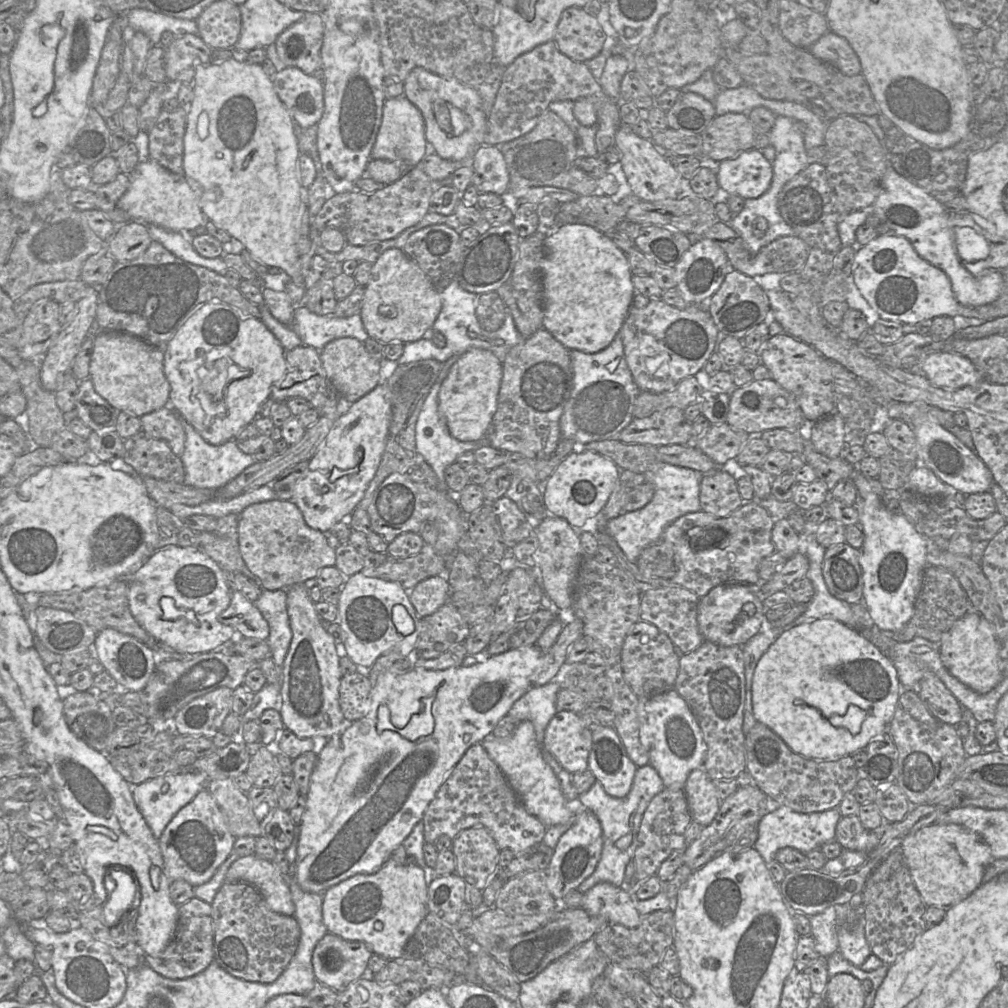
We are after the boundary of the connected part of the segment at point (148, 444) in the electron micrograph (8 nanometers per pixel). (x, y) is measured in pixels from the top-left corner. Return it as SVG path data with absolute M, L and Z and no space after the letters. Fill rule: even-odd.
M141 430L136 435L125 439L124 447L123 461L130 465L136 474L177 483L184 481L185 471L181 459L173 453L165 441L151 438Z

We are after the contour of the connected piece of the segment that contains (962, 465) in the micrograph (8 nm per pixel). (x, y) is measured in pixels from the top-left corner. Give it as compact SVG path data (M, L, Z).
M924 421L912 428L918 446L916 463L929 468L941 481L965 495L989 492L994 481L992 474L975 451L966 447L957 437L935 422Z

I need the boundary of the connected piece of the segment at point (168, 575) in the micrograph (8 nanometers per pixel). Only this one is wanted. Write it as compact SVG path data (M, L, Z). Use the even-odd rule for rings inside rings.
M168 545L155 550L151 557L128 578L129 608L135 620L157 642L182 654L200 654L220 650L239 634L232 626L222 624L219 615L231 601L224 570L201 549Z

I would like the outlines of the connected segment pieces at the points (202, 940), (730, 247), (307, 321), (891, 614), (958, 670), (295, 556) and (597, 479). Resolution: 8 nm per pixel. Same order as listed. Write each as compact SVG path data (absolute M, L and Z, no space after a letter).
M196 896L178 906L177 925L166 948L158 955L144 955L144 964L169 979L185 979L205 970L214 960L212 908Z
M720 220L703 230L699 234L687 235L691 240L699 241L701 239L709 239L718 244L726 253L734 270L737 270L749 277L764 275L768 273L781 274L781 279L789 273L800 272L804 267L808 255L808 245L797 236L780 237L759 250L758 253L750 253L741 237L729 226Z
M295 306L291 328L303 345L318 351L321 351L329 342L339 338L356 338L362 343L369 338L360 314L347 318L317 315L305 306Z
M858 492L854 506L864 534L860 551L864 606L877 626L884 632L901 630L912 618L926 562L926 539L900 512L889 510L881 498Z
M969 612L957 620L942 637L939 649L940 659L949 673L979 694L991 691L1004 677L995 625L978 612Z
M271 500L246 507L239 515L237 533L240 554L261 580L262 589L275 591L303 584L316 578L320 569L336 564L335 549L327 543L325 533L309 527L292 501Z
M577 449L556 467L544 486L544 503L549 515L565 519L573 528L581 528L586 521L597 517L606 505L618 480L620 468L598 453Z

